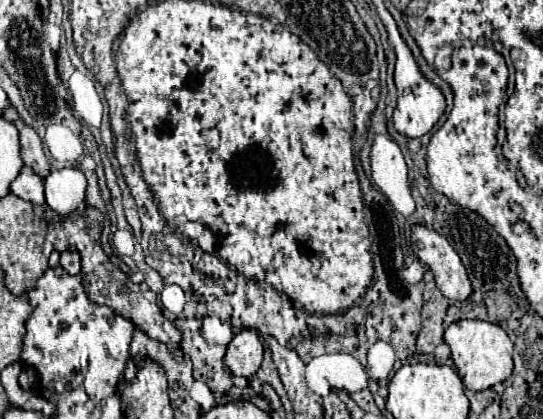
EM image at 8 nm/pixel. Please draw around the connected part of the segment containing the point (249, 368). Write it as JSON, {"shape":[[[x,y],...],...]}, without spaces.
{"shape":[[[241,330],[231,342],[229,350],[225,352],[225,366],[231,370],[233,376],[253,376],[259,370],[263,360],[263,346],[259,342],[257,330]]]}

